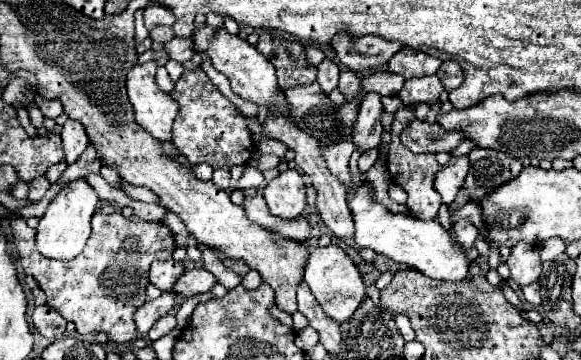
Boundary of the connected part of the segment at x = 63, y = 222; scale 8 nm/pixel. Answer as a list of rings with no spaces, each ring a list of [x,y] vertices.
[[[81,178],[69,182],[51,200],[51,204],[47,206],[47,212],[39,218],[39,226],[35,230],[37,232],[35,244],[39,254],[55,260],[71,260],[79,256],[79,252],[83,252],[85,242],[91,234],[91,216],[95,212],[95,202],[99,202],[99,198],[87,182],[81,182]]]

